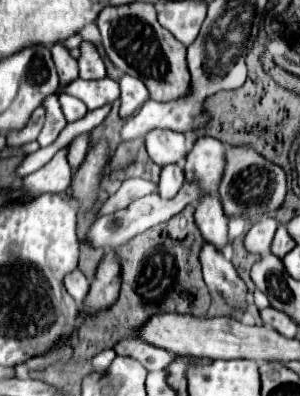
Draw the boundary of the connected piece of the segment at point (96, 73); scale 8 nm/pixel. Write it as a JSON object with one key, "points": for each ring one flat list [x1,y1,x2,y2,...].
{"points":[[82,40,82,44,80,44,78,66,80,66,80,78,82,80,106,78,106,68,104,68,104,62,98,54,98,48,88,40]]}

